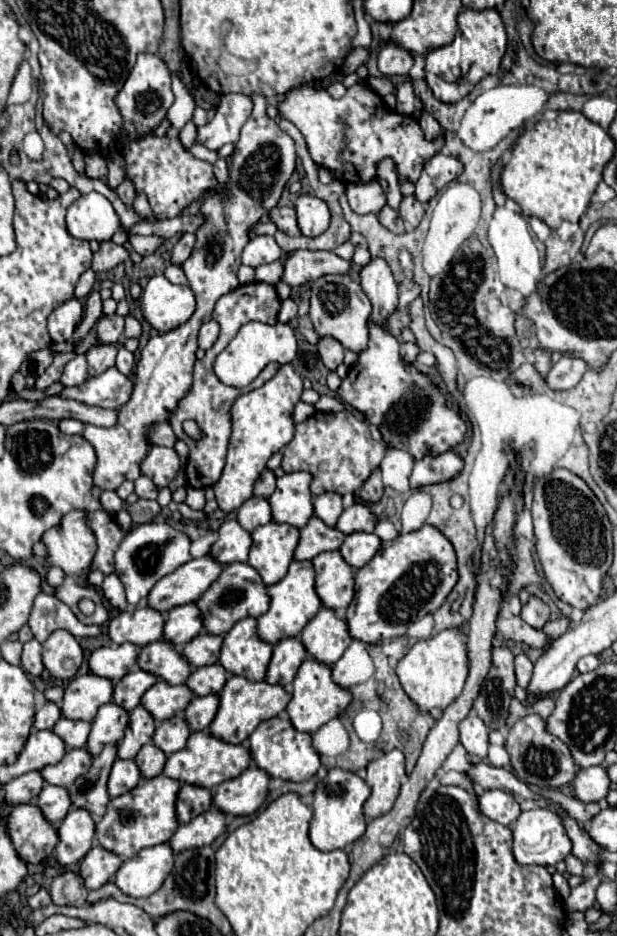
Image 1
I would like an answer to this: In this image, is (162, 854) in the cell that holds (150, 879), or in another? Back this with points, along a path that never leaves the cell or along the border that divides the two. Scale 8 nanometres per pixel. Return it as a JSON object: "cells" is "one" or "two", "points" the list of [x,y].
{"cells":"one","points":[[152,877]]}

